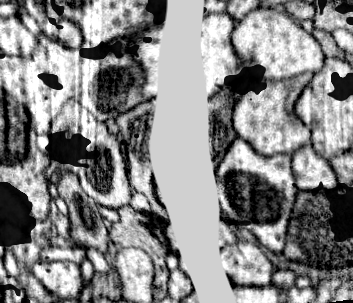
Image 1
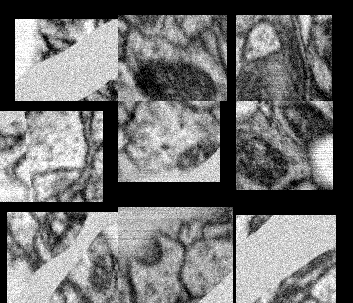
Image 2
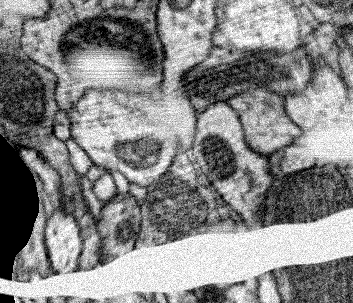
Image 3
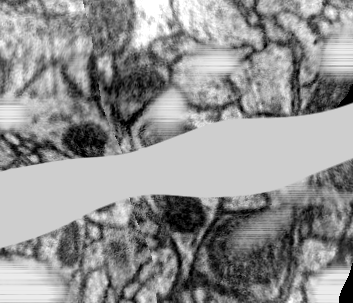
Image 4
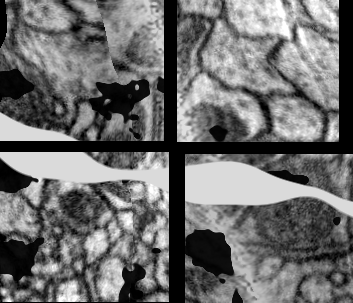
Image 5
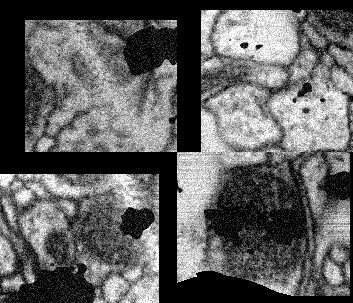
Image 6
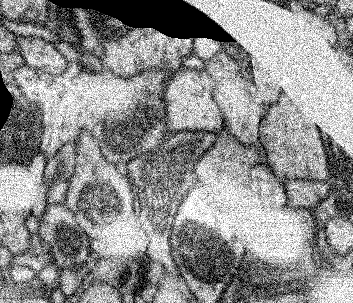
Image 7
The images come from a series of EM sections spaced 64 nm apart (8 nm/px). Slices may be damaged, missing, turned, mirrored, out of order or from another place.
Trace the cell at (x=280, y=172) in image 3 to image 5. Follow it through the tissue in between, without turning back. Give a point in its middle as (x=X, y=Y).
(x=300, y=121)

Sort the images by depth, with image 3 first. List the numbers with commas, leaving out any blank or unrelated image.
3, 6, 2, 4, 1, 7, 5

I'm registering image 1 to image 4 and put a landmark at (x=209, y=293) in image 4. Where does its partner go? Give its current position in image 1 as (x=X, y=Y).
(x=309, y=286)

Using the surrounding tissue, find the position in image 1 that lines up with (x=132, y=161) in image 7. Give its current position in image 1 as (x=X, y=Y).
(x=120, y=117)

